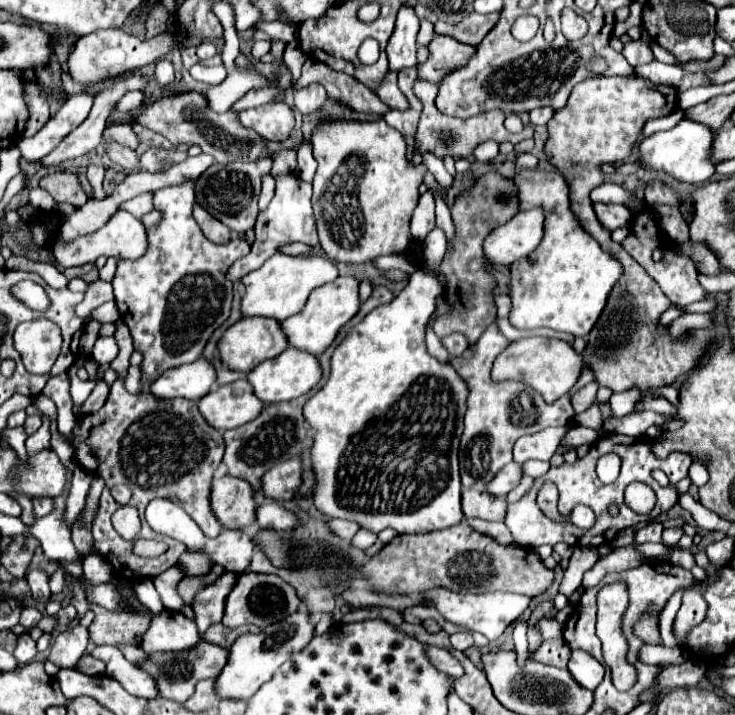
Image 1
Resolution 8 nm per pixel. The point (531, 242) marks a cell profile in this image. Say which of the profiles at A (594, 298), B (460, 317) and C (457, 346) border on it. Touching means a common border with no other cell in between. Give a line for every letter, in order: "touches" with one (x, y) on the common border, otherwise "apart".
A: touches (542, 230)
B: touches (489, 233)
C: apart

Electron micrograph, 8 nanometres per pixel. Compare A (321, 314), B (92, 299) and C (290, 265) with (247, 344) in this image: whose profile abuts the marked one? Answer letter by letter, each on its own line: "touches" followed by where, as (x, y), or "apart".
A: touches (283, 334)
B: apart
C: touches (262, 317)

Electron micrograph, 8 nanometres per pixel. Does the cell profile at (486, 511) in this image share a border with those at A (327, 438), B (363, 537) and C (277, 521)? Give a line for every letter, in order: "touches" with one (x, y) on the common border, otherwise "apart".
A: touches (462, 512)
B: apart
C: apart

